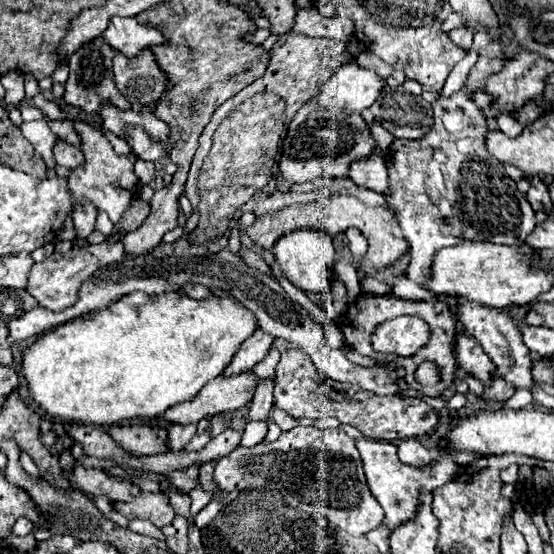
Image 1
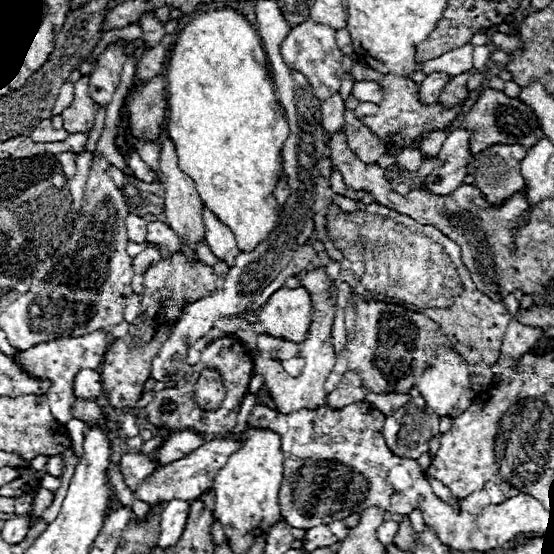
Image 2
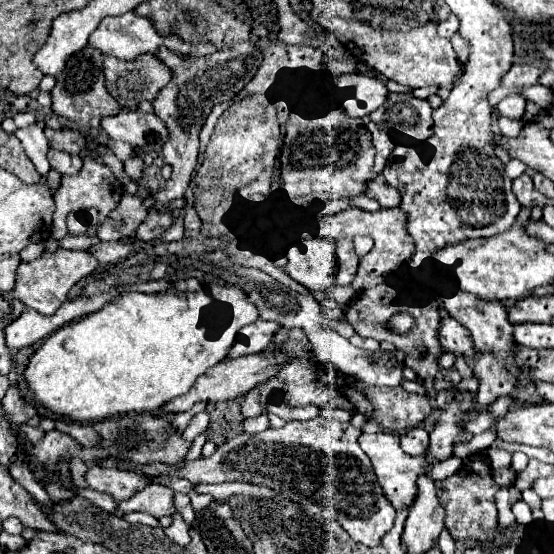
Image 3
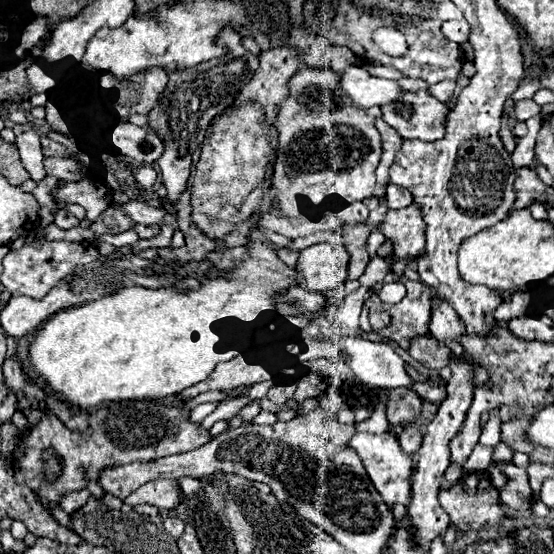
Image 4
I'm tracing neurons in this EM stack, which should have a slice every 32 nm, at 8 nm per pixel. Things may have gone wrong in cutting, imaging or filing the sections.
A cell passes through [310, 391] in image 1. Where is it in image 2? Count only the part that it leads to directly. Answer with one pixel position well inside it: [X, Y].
[172, 283]

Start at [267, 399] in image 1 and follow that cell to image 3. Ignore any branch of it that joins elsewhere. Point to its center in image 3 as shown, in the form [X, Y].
[252, 407]

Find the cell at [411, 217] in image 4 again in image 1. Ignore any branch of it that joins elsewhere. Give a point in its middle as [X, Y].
[381, 230]

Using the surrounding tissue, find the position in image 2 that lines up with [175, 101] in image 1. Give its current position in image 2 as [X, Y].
[472, 203]

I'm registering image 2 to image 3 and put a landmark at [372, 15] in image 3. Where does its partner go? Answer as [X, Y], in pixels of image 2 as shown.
[518, 417]

